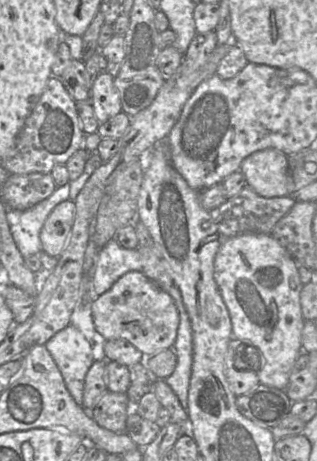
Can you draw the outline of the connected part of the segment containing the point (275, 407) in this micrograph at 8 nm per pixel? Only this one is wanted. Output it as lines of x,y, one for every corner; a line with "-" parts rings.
263,384
236,398
236,406
242,415
268,429
291,413
292,404
286,390

